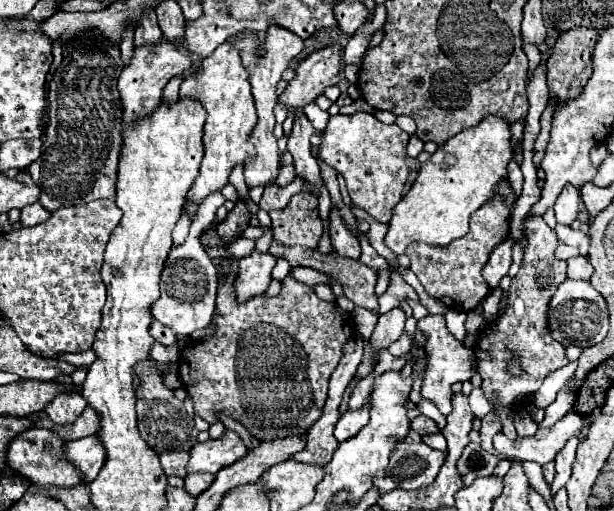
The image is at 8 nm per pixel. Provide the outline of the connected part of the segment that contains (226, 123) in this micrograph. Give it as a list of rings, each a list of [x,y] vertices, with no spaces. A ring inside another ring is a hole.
[[[222,43],[216,47],[216,51],[202,61],[202,73],[200,75],[188,75],[180,85],[180,97],[192,97],[202,103],[206,109],[206,123],[204,123],[204,161],[200,167],[200,175],[196,177],[188,201],[184,205],[184,213],[194,219],[200,203],[216,191],[222,191],[222,187],[228,183],[228,177],[236,165],[246,163],[246,159],[256,157],[254,145],[248,141],[250,133],[256,125],[256,109],[254,99],[250,93],[250,81],[248,73],[242,67],[240,53],[230,47],[228,43]]]

